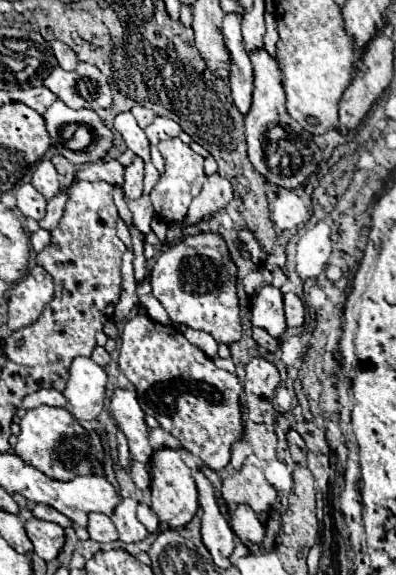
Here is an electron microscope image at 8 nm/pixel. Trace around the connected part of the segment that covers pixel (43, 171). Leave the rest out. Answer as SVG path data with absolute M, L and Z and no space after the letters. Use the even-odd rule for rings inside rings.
M41 160L35 164L35 172L33 172L33 180L31 184L47 198L51 200L53 196L59 194L61 190L61 176L57 174L55 166L49 160Z

